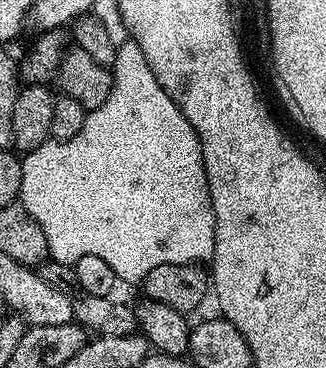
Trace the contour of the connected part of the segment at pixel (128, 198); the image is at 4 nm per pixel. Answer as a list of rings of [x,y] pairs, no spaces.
[[[130,38],[124,39],[124,41],[123,45],[120,43],[116,47],[111,92],[105,98],[105,102],[101,102],[86,113],[84,124],[77,130],[77,134],[68,140],[47,140],[22,157],[23,177],[21,178],[19,200],[23,209],[34,218],[37,226],[45,232],[47,250],[52,261],[64,266],[74,266],[77,258],[85,258],[85,254],[97,254],[97,258],[105,258],[105,262],[109,262],[109,266],[113,266],[116,277],[120,281],[135,280],[135,282],[142,282],[149,274],[149,270],[153,270],[153,266],[165,266],[166,264],[198,265],[214,256],[215,211],[211,205],[211,195],[207,185],[201,146],[193,126],[189,126],[185,114],[181,114],[181,110],[175,105],[173,98],[169,98],[169,94],[165,94],[161,82],[157,82],[145,54],[141,54],[141,46],[137,46],[137,42]]]

